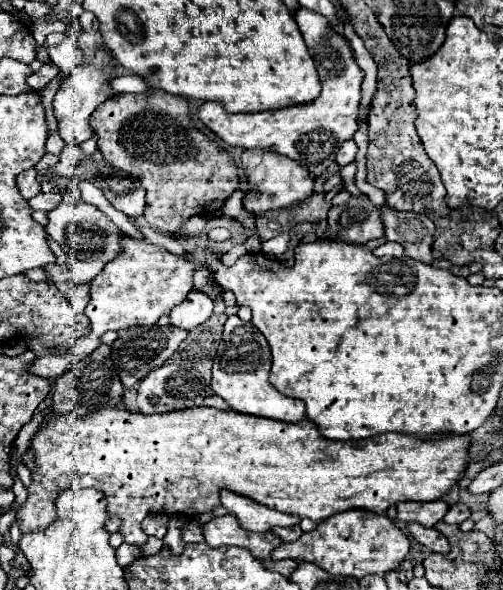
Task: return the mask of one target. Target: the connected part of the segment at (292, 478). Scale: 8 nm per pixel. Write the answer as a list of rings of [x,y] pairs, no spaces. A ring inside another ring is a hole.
[[[110,399],[108,403],[96,407],[94,411],[90,411],[90,415],[86,417],[78,417],[74,419],[72,415],[58,415],[58,417],[52,417],[50,421],[42,423],[40,429],[32,435],[30,439],[30,451],[34,453],[34,463],[36,467],[32,469],[32,483],[28,485],[28,497],[26,501],[16,509],[16,521],[20,525],[20,531],[22,533],[34,533],[34,531],[42,531],[46,529],[50,523],[56,521],[56,507],[54,507],[54,501],[56,501],[56,495],[62,491],[62,489],[68,489],[68,487],[94,487],[98,491],[104,493],[106,501],[108,501],[108,515],[116,515],[120,517],[122,525],[120,525],[120,535],[124,537],[126,543],[130,545],[136,545],[136,547],[142,547],[148,539],[146,539],[146,533],[142,531],[140,523],[146,515],[150,513],[164,513],[164,515],[182,515],[182,517],[188,517],[188,519],[196,519],[200,517],[202,513],[210,513],[214,507],[220,505],[220,491],[222,489],[228,489],[236,495],[244,495],[248,499],[254,499],[270,509],[276,509],[276,511],[282,511],[282,513],[292,513],[292,515],[298,515],[298,517],[308,517],[312,521],[322,521],[330,515],[336,515],[336,513],[342,513],[342,511],[348,511],[348,509],[366,509],[366,511],[372,511],[372,513],[384,513],[390,505],[396,505],[400,501],[434,501],[438,497],[442,497],[444,493],[448,493],[458,477],[462,475],[464,467],[468,465],[468,445],[470,445],[470,437],[468,435],[444,435],[444,437],[432,437],[428,441],[422,441],[414,435],[400,435],[400,433],[382,433],[382,435],[372,435],[372,437],[366,437],[366,439],[358,439],[358,441],[328,441],[324,439],[318,429],[310,423],[310,421],[302,421],[302,423],[278,423],[278,421],[270,421],[270,419],[264,419],[264,417],[252,417],[252,415],[242,415],[242,413],[236,413],[236,411],[218,411],[218,409],[212,409],[212,407],[190,407],[190,409],[178,409],[178,411],[168,411],[168,413],[160,413],[160,415],[144,415],[144,413],[132,413],[128,409],[122,409],[118,407],[116,403],[120,403],[122,399]]]

